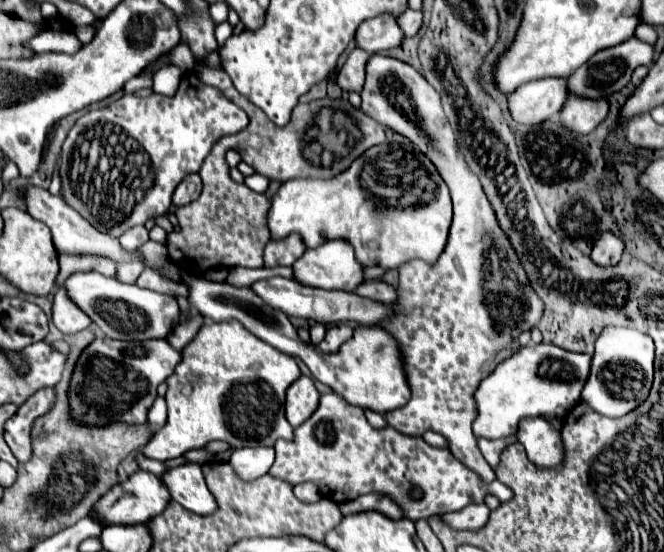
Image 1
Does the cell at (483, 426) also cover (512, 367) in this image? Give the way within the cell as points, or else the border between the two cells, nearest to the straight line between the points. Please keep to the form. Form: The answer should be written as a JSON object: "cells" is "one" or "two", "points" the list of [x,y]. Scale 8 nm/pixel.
{"cells":"one","points":[[490,420]]}

